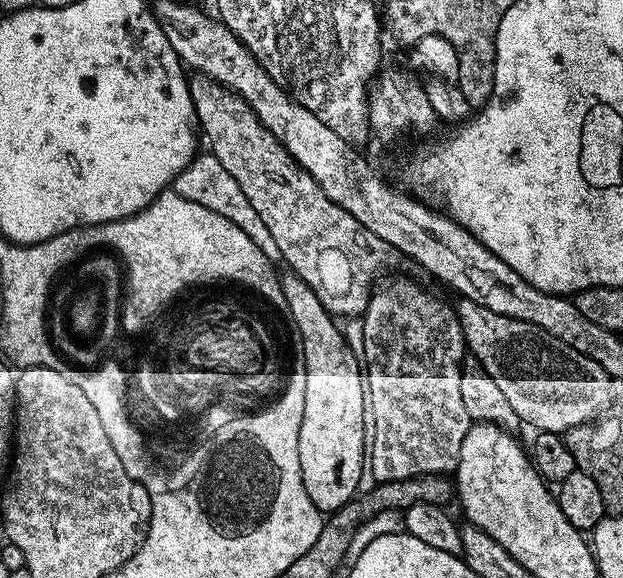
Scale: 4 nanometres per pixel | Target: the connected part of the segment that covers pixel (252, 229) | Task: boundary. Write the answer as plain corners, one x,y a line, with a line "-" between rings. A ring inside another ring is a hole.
204,152
193,158
191,164
172,181
171,189
186,200
194,200
194,204
202,204
202,208
210,208
210,212
218,212
218,216
226,216
230,224
238,224
238,228
242,228
242,232
246,232
246,236
250,236
250,240
254,240
254,244
262,248
262,252
269,260
277,257
274,236
270,236
270,228
266,228
262,216
254,212
250,200
246,200
242,188
238,188
234,176
230,176
230,172
226,172
226,168
218,164
214,155

